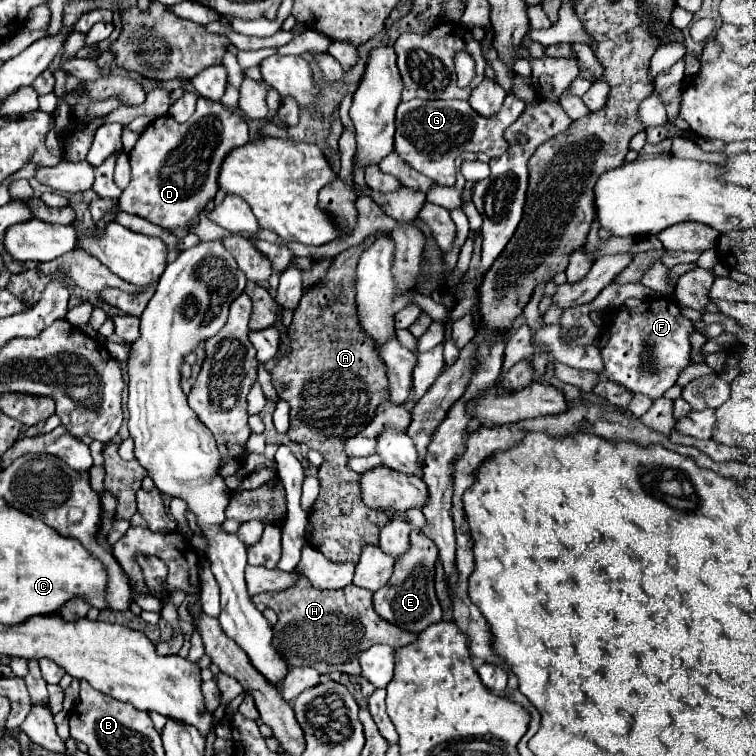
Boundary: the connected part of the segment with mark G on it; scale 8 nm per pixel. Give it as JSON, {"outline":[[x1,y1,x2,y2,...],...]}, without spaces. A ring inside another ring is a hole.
{"outline":[[506,96,502,110,492,118,476,114,464,100,414,98,410,102,400,102,396,110,394,148,406,162,412,164,412,168,438,184,450,186,456,182,454,160,462,152,486,152,490,158,498,158,508,150,504,130,518,120,522,110,524,102,516,96]]}

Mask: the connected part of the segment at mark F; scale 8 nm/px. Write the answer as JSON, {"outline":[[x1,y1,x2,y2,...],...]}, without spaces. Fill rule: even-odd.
{"outline":[[652,296,642,300,640,306,618,306,610,314,608,342,600,350,604,372,602,376,622,384,634,394,660,398,670,386,676,384,680,372,690,364,690,332,694,324,680,314,680,306,666,296]]}

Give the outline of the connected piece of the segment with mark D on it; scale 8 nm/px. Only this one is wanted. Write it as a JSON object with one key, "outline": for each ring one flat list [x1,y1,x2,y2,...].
{"outline":[[198,98,196,112,190,116,190,120,178,124,172,116,160,116,156,118,144,134,138,138,136,146,130,152,130,166,132,166,132,180,128,188,120,194,120,208,124,212,142,216,150,220,152,224,158,224,162,228,190,228,192,220,198,220,208,202,214,200,218,192,218,168,224,160,224,156,242,144,246,144,250,138,248,124,242,120,242,116,230,108,224,108,218,102]]}

